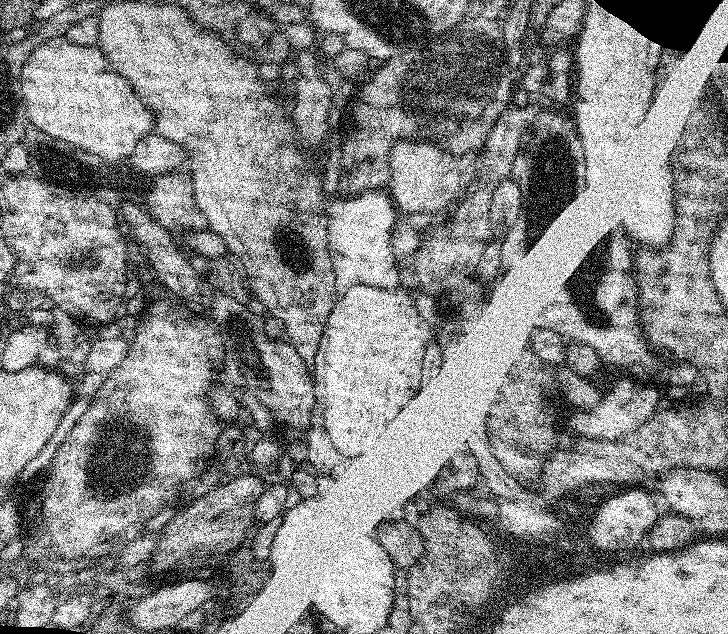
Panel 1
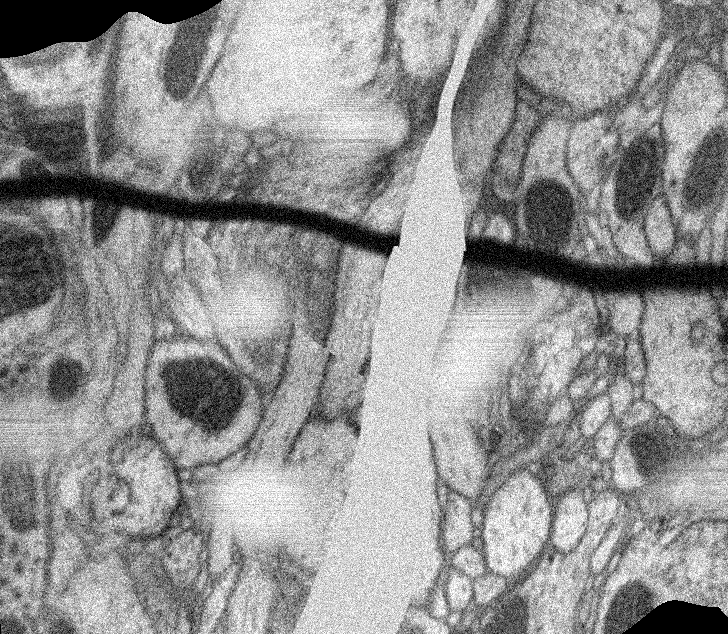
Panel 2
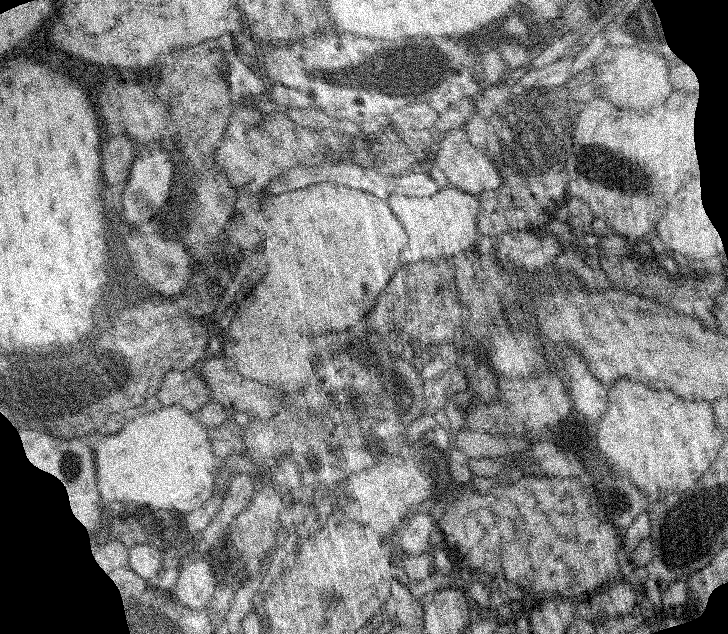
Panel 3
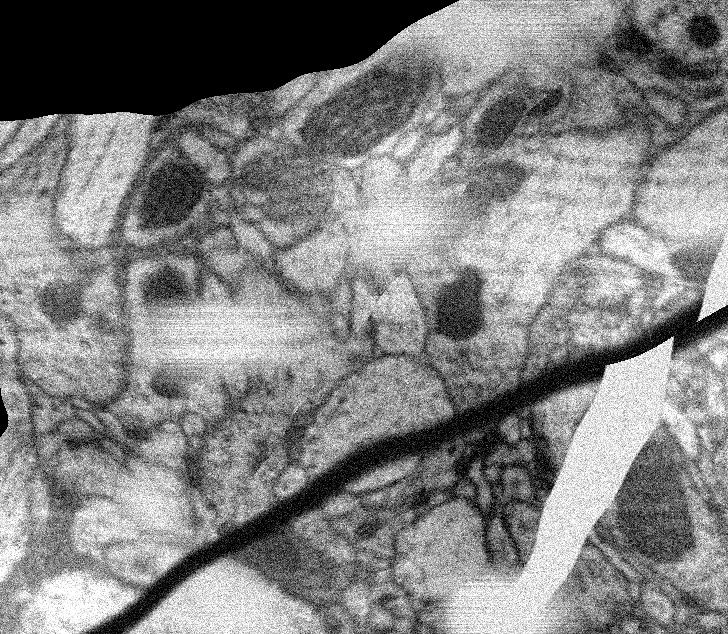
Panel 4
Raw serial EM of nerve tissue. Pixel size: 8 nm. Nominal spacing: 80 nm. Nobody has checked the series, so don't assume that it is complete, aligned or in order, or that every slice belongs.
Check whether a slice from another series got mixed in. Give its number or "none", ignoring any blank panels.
2

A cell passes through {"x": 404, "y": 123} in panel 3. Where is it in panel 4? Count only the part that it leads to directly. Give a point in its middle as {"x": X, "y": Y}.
{"x": 216, "y": 300}

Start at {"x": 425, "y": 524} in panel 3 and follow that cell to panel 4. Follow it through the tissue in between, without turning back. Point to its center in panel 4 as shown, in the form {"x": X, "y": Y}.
{"x": 674, "y": 417}

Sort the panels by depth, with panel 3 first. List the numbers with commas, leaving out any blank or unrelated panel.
3, 1, 4

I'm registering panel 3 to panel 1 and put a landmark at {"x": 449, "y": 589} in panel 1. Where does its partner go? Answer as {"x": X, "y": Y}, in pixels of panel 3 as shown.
{"x": 135, "y": 368}

